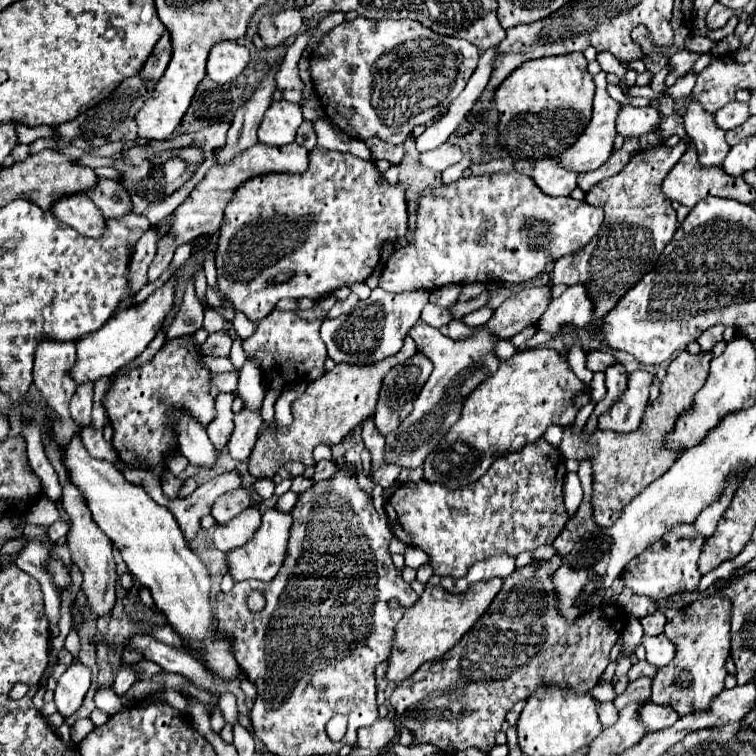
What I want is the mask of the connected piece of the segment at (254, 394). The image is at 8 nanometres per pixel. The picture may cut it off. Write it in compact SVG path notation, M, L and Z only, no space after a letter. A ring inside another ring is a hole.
M248 358L238 374L240 374L238 394L244 398L244 406L248 408L252 404L254 410L260 410L264 394L266 394L264 376L262 376L260 368L256 368L256 364L252 364L252 360Z

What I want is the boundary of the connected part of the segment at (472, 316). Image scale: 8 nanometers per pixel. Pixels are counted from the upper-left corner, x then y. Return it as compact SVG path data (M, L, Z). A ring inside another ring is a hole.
M484 306L484 308L480 308L480 310L476 310L476 312L470 312L470 314L466 314L462 320L464 320L464 324L468 324L468 326L482 326L482 324L486 324L488 320L490 320L490 316L492 316L494 310L490 308L490 306Z

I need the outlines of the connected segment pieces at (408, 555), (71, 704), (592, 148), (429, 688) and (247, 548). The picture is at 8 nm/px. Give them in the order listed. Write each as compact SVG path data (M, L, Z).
M414 546L407 547L405 554L405 566L413 569L418 569L422 564L427 563L429 558L428 555Z
M80 662L68 666L68 670L58 678L54 702L62 718L72 716L80 706L90 688L90 668Z
M606 72L596 74L594 84L596 84L596 92L593 100L592 120L590 120L588 128L580 134L580 140L576 140L576 144L572 144L572 148L566 148L564 154L556 156L556 160L562 168L574 170L574 172L590 172L594 168L600 168L610 158L612 144L616 138L616 114L620 110L620 104L606 94Z
M554 556L548 562L532 562L520 570L514 570L504 580L500 594L494 598L484 616L442 660L426 662L414 672L414 676L396 686L390 704L400 724L412 732L412 746L434 744L442 752L458 752L466 748L488 752L496 746L494 738L502 728L506 712L516 702L526 700L530 692L536 690L542 682L560 684L576 692L590 692L598 684L600 676L610 664L608 654L618 640L618 630L610 628L612 622L608 618L600 618L598 608L576 620L564 620L564 616L556 612L556 606L552 602L552 576L560 568L560 564L562 558Z
M266 510L260 522L260 528L256 530L256 536L252 536L252 540L248 540L248 544L234 548L232 552L226 552L226 564L228 564L228 572L232 576L234 582L242 582L248 578L260 580L260 582L270 582L276 572L282 566L282 560L286 556L286 546L288 546L288 532L290 532L290 524L292 518L286 512L278 512L278 510Z

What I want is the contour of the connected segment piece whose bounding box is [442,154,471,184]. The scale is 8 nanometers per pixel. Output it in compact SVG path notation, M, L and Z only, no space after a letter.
M466 154L460 162L450 166L442 173L443 183L450 184L458 180L458 178L463 176L465 169L468 168L470 164L471 164L470 155Z

